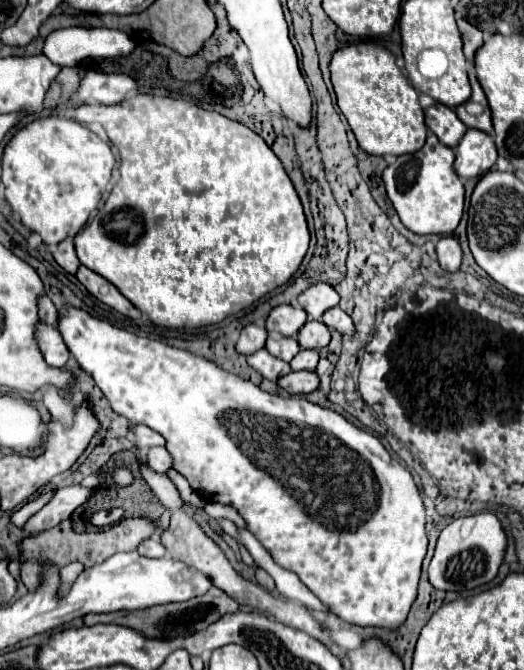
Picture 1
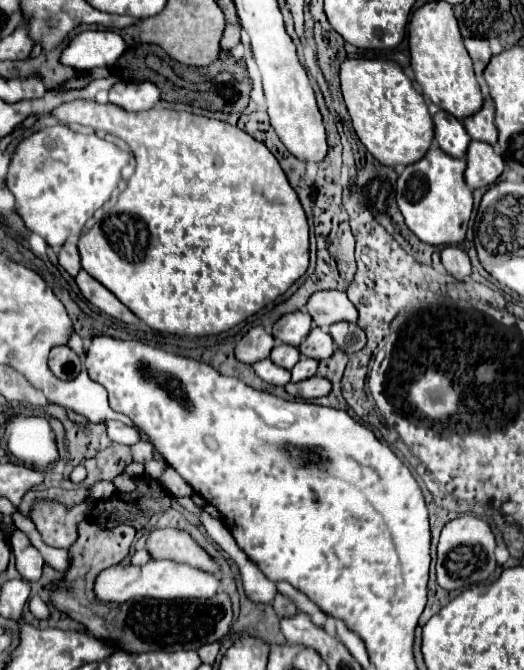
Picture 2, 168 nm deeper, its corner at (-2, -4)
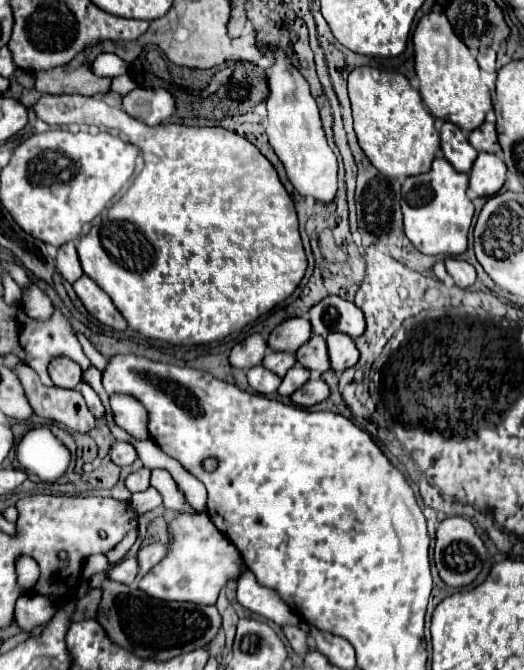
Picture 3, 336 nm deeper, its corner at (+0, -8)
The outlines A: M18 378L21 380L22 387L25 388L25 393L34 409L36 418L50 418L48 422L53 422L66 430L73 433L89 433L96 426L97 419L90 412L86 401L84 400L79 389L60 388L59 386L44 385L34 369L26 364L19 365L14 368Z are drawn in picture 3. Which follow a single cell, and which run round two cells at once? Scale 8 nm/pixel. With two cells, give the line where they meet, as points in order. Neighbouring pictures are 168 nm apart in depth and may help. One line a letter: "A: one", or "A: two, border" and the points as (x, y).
A: one

